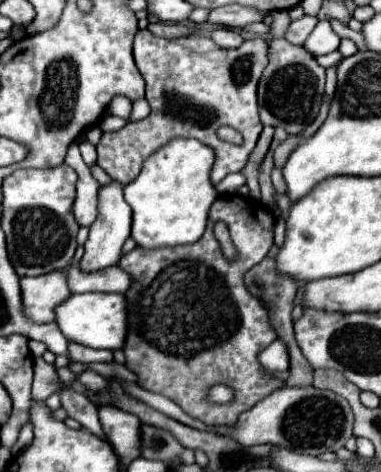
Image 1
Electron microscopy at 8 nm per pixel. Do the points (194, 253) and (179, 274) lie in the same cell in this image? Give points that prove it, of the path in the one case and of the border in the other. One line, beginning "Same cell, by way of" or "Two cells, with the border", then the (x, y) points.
Same cell, by way of (192, 266)

